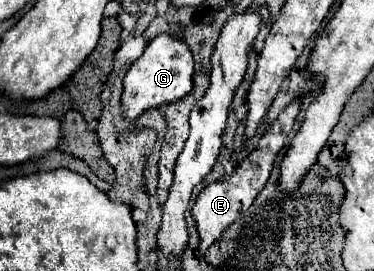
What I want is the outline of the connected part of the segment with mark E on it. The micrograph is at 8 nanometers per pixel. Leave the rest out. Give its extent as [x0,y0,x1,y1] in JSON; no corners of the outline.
[192,100,300,254]

